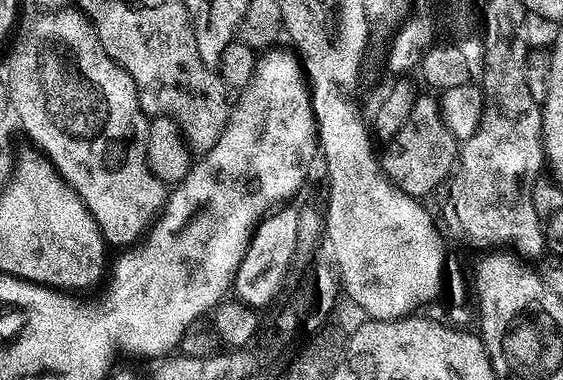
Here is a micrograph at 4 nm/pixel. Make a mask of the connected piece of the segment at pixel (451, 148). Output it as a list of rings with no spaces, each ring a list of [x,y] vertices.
[[[417,95],[406,126],[383,149],[382,167],[389,180],[408,196],[425,198],[451,177],[458,159],[458,141],[448,129],[435,95]]]

